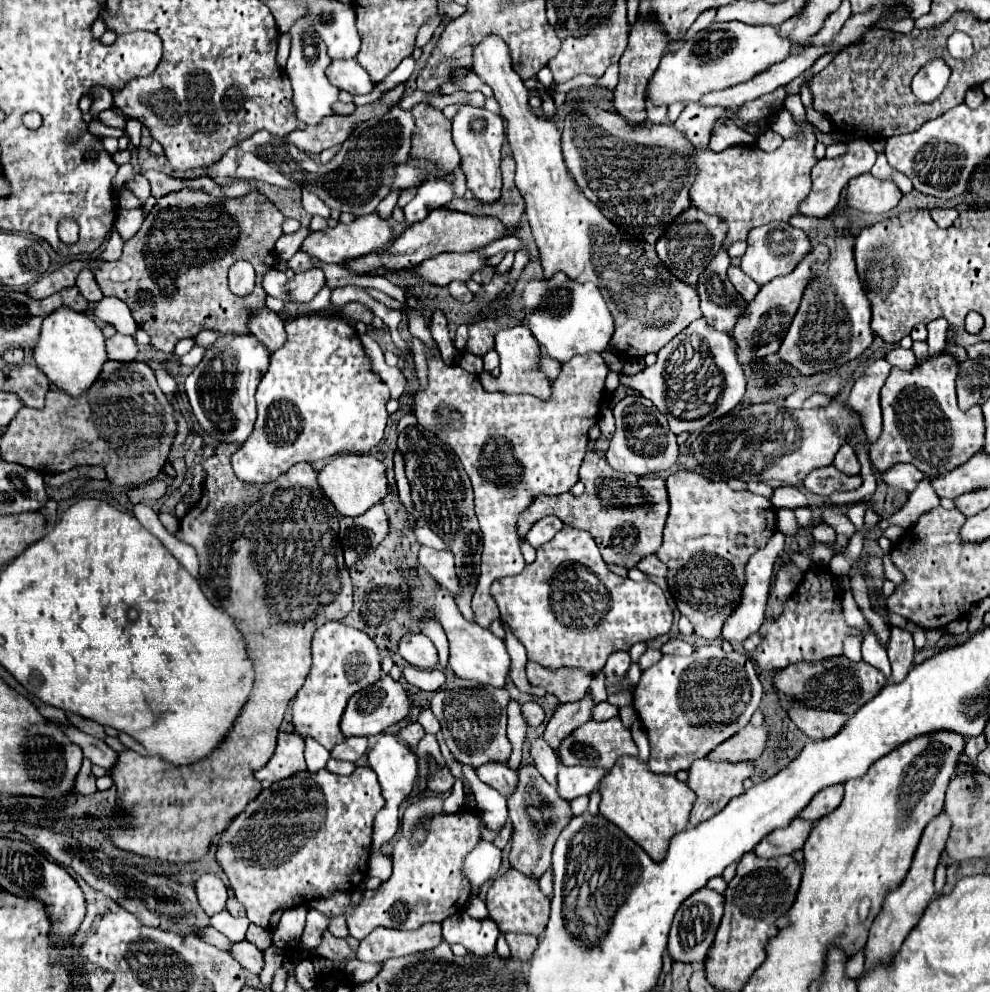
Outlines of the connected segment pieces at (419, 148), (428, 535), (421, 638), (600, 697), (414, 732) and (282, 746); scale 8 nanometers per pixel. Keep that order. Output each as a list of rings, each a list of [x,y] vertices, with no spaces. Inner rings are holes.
[[[430,103],[414,105],[412,115],[416,117],[416,133],[412,133],[410,155],[436,161],[442,173],[456,169],[460,163],[460,153],[452,143],[452,121]]]
[[[420,525],[420,527],[416,529],[416,539],[418,539],[422,545],[432,547],[432,549],[436,549],[436,551],[444,551],[444,549],[446,549],[444,541],[442,541],[432,529],[428,529],[428,525]]]
[[[424,633],[406,635],[398,645],[398,653],[404,661],[418,669],[434,669],[438,665],[436,647]]]
[[[602,670],[598,671],[592,678],[589,689],[595,704],[606,701],[608,698],[605,681],[606,678]]]
[[[408,723],[406,727],[402,727],[398,733],[396,733],[396,739],[400,743],[406,743],[412,751],[416,751],[420,739],[424,737],[424,729],[420,723]]]
[[[280,731],[278,735],[278,747],[272,755],[272,759],[254,773],[258,781],[280,781],[286,779],[298,771],[306,769],[304,761],[304,739],[296,733],[284,733]]]

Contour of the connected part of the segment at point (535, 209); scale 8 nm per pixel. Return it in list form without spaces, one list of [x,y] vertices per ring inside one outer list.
[[[490,35],[476,45],[474,71],[492,87],[502,109],[500,115],[506,119],[506,137],[516,161],[516,187],[526,201],[526,215],[540,251],[544,279],[564,273],[572,281],[592,281],[604,301],[608,301],[614,317],[616,329],[610,347],[626,359],[658,353],[672,337],[702,317],[696,287],[674,277],[652,245],[620,231],[580,193],[562,159],[558,125],[552,119],[538,117],[528,105],[528,89],[512,69],[508,47],[500,37]]]

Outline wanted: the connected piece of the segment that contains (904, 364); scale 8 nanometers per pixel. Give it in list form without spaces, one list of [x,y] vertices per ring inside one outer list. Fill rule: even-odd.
[[[896,347],[896,349],[888,351],[886,359],[888,359],[894,367],[898,367],[898,369],[912,371],[912,369],[916,367],[916,363],[914,363],[916,357],[914,357],[914,353],[912,353],[912,351],[906,351],[906,349],[902,349],[902,347]]]

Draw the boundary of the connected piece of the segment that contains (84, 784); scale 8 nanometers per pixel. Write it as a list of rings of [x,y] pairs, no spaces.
[[[84,759],[82,769],[80,769],[80,773],[78,773],[76,791],[78,791],[80,795],[92,795],[92,793],[96,793],[96,777],[92,775],[92,763],[90,763],[88,759]]]

